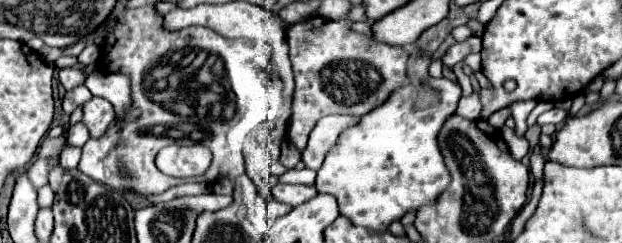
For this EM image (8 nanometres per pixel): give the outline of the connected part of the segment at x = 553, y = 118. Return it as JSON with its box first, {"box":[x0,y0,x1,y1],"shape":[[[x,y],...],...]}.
{"box":[538,107,568,125],"shape":[[[554,107],[554,109],[550,109],[550,111],[546,111],[546,113],[542,113],[542,115],[538,117],[538,125],[546,125],[546,123],[558,125],[558,123],[562,123],[566,117],[568,117],[568,113],[566,113],[564,109]]]}

